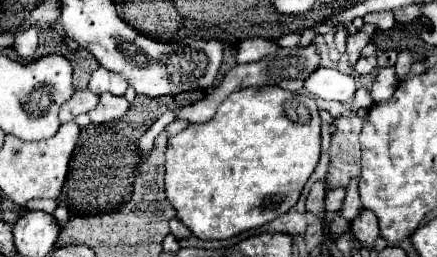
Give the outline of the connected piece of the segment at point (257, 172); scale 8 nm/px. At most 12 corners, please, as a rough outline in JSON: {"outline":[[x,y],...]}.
{"outline":[[229,95],[165,149],[203,241],[285,215],[319,161],[309,95]]}

